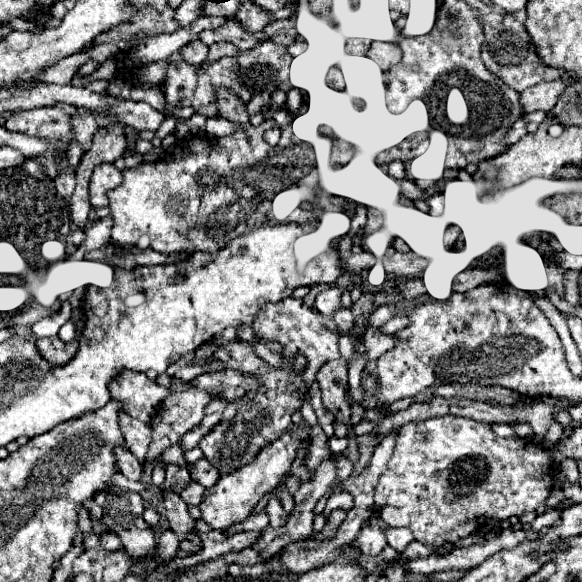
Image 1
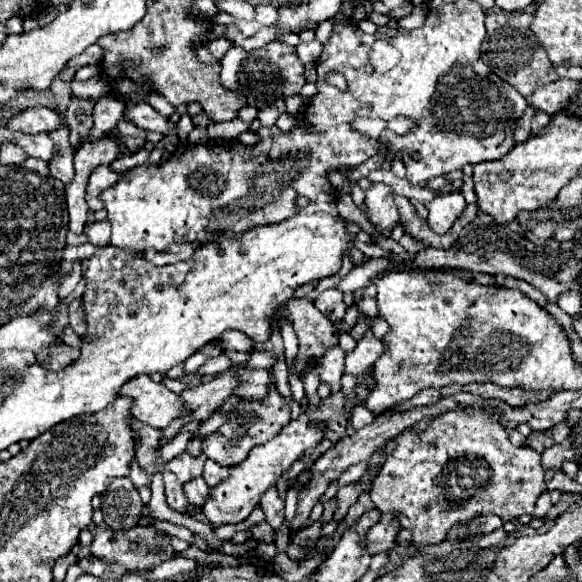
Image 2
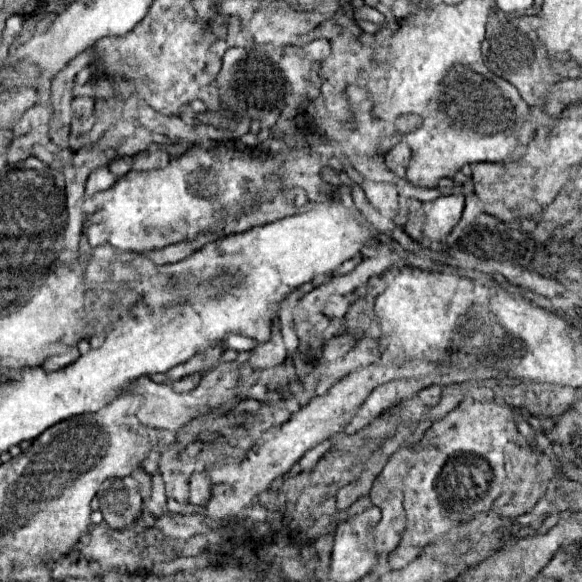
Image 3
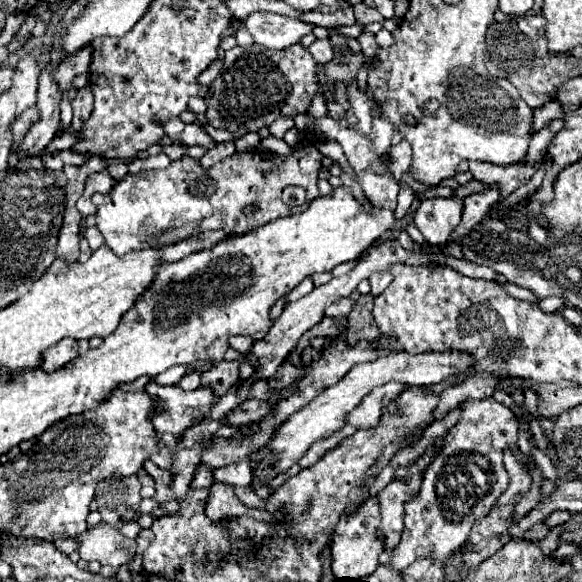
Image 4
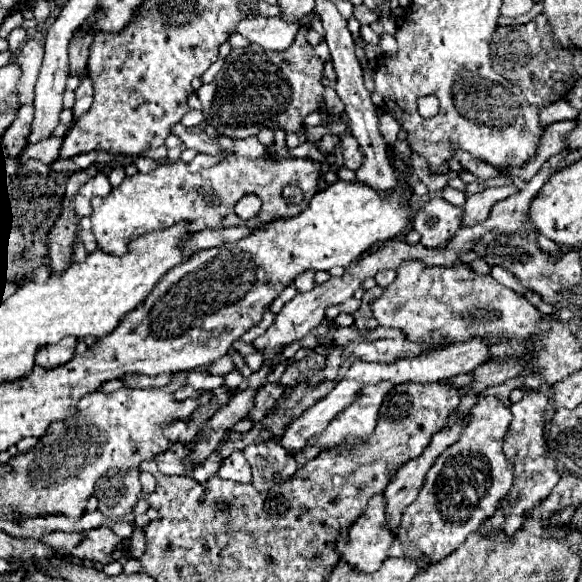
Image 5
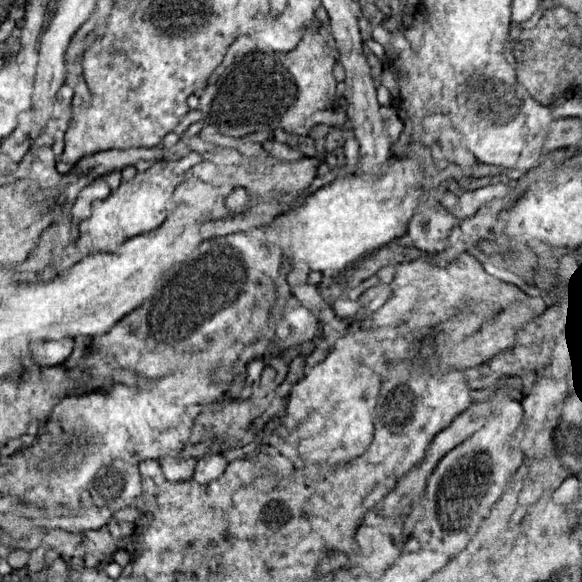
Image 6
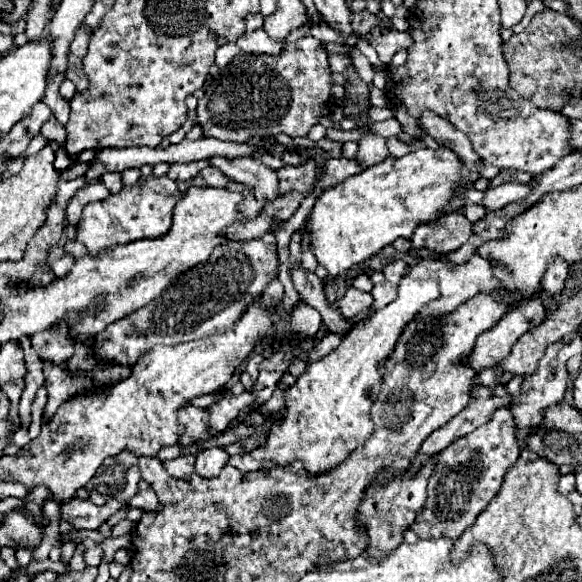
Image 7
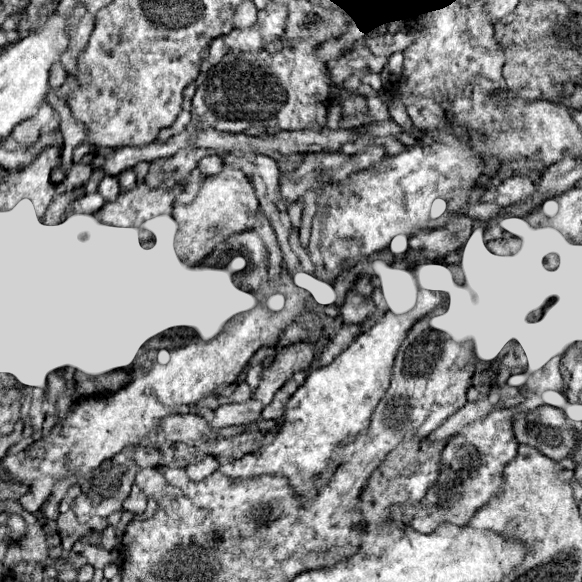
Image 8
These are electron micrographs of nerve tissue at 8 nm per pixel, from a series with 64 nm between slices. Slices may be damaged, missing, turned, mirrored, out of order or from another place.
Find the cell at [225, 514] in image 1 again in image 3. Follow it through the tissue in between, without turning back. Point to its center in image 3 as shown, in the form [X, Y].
[285, 446]

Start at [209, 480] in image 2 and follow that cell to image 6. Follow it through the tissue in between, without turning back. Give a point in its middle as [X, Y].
[238, 471]

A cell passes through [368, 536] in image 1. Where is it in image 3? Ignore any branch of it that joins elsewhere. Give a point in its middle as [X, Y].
[388, 534]

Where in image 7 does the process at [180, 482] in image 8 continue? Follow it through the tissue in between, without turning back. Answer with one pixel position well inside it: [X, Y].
[183, 467]

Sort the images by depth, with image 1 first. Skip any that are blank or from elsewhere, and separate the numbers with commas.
1, 2, 3, 4, 5, 6, 7, 8

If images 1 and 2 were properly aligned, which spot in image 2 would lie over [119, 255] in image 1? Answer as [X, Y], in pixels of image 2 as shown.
[119, 255]

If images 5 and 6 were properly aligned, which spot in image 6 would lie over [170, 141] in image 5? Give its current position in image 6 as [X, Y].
[166, 140]

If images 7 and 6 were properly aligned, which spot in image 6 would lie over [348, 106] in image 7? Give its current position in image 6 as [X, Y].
[353, 105]

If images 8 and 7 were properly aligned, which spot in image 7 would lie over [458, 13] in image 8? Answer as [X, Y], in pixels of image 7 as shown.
[463, 19]

